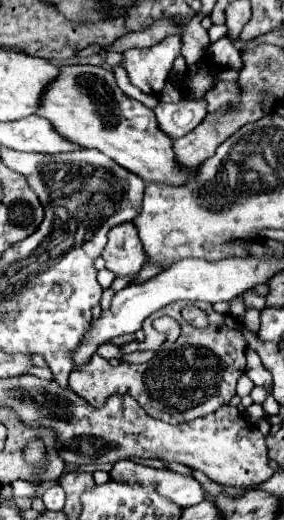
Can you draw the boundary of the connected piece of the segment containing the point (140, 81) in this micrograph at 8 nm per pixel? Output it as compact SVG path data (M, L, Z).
M167 36L165 40L151 48L133 48L123 52L125 56L123 68L127 70L131 84L137 86L141 92L159 94L180 53L181 38Z

